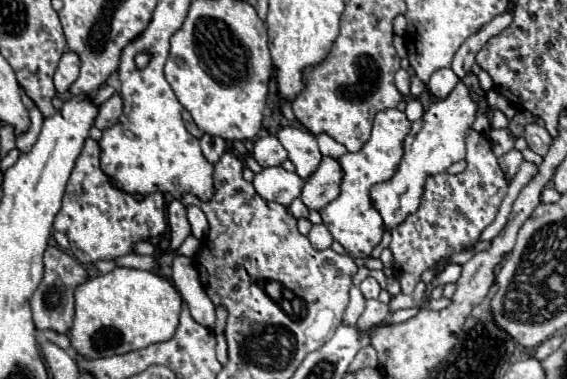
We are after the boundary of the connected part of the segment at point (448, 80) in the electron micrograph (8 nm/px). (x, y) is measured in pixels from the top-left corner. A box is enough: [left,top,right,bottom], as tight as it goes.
[427,68,459,98]

